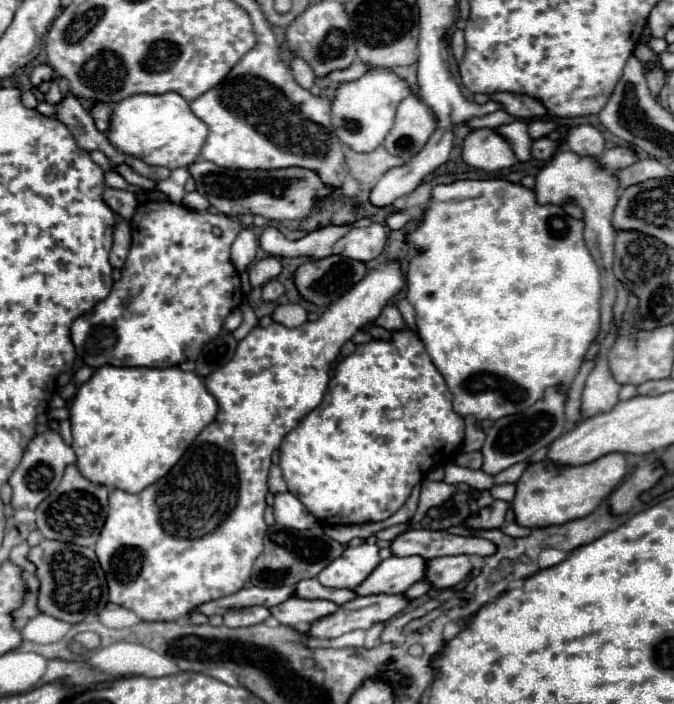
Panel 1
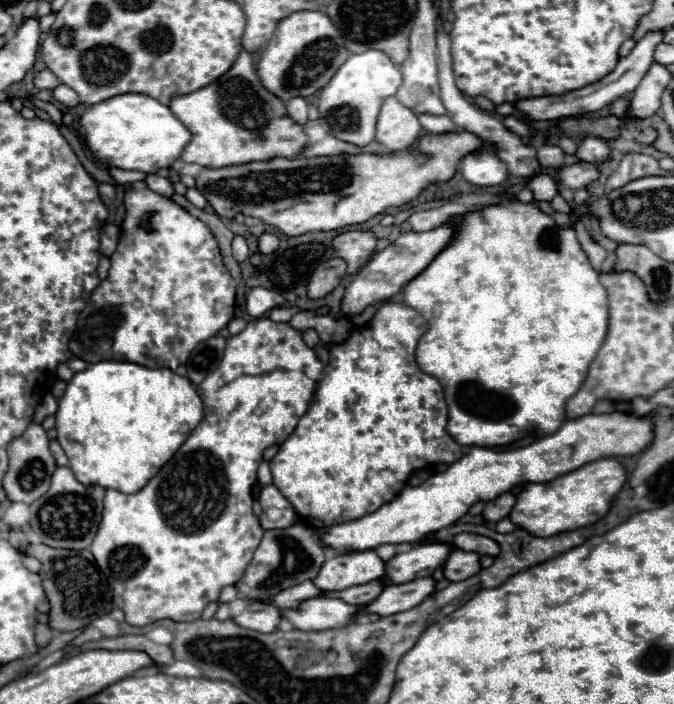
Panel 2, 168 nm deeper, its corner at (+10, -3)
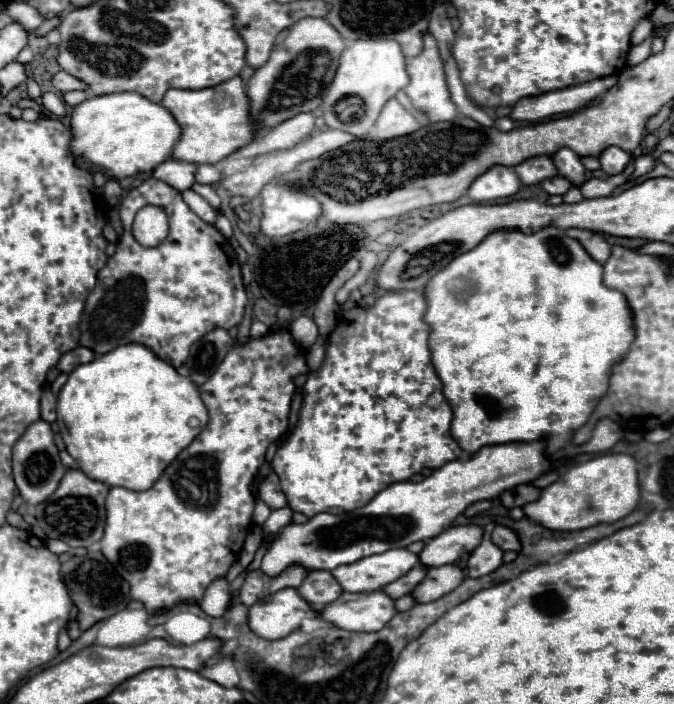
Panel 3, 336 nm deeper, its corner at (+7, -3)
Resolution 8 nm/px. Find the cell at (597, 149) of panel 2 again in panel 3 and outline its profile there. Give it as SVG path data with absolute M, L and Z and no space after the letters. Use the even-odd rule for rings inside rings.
M609 146L605 148L601 154L599 154L599 162L601 162L601 170L605 174L619 174L625 164L629 162L629 152L623 152L621 148L615 148L615 146Z

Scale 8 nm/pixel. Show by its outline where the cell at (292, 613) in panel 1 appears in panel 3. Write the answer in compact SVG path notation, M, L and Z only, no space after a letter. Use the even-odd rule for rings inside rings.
M343 592L339 600L325 604L319 610L319 618L343 628L343 630L355 630L355 632L377 632L383 628L393 616L395 616L393 600L379 592Z

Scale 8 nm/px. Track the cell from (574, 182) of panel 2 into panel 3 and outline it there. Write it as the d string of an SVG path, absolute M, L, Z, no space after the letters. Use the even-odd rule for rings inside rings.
M553 176L553 178L541 182L541 188L543 188L543 192L547 192L547 194L565 194L565 192L567 192L569 188L573 188L573 186L575 186L575 184L569 182L565 176Z

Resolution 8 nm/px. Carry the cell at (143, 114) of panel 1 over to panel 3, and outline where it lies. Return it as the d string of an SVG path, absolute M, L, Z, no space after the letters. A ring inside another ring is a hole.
M121 92L87 98L71 112L71 152L81 164L89 164L105 172L109 178L127 178L139 172L149 172L169 160L173 146L181 138L177 120L157 102L147 100L137 92Z

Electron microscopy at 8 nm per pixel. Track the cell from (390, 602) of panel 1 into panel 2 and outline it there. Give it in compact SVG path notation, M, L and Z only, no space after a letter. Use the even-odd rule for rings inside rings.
M430 576L416 578L406 584L390 584L372 604L366 606L366 612L374 612L380 616L404 612L418 606L422 600L434 594L434 590L436 590L436 582Z

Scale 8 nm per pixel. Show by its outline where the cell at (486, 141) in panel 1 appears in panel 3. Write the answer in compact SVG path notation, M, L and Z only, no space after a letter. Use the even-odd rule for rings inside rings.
M491 166L485 174L477 176L469 186L467 194L473 202L489 202L505 196L513 196L519 190L519 178L513 168Z

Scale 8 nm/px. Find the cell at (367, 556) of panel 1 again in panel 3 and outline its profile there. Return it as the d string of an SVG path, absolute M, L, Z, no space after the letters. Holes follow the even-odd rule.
M393 548L379 556L357 560L355 564L343 564L331 570L331 574L347 592L373 592L383 588L391 580L397 580L417 564L417 554L405 548Z

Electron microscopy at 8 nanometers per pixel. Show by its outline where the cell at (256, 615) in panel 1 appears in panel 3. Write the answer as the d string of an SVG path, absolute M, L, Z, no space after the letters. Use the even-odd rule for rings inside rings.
M283 588L265 600L249 606L249 628L267 640L279 640L293 632L303 618L317 618L317 612L295 588Z

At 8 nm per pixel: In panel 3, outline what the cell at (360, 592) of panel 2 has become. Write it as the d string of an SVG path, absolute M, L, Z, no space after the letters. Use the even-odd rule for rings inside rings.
M417 564L415 568L411 568L411 572L403 574L399 580L395 580L395 582L391 582L391 584L383 586L381 590L383 590L389 598L397 600L397 598L401 598L401 596L409 594L409 592L419 584L419 580L423 580L425 572L427 572L427 568L423 568L421 564Z

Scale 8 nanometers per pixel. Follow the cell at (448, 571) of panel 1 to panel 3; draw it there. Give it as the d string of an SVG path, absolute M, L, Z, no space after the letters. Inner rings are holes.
M493 522L484 526L482 542L471 552L471 556L467 560L467 576L469 578L485 576L485 574L493 572L495 568L499 568L499 564L501 564L503 552L491 542L491 532L494 526Z

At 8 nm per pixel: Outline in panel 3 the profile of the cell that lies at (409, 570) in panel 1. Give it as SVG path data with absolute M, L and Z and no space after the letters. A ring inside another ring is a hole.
M453 526L431 538L419 552L419 562L425 568L453 564L479 546L483 530L479 526Z

